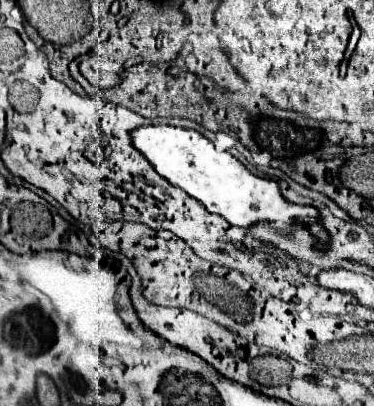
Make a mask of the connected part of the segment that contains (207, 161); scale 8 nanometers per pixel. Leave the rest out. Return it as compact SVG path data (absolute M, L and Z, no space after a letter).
M141 125L131 131L131 143L135 149L139 149L139 153L143 153L143 157L163 179L185 191L189 197L197 199L207 211L225 217L231 225L249 227L257 221L283 223L283 217L295 217L299 223L307 223L311 233L321 241L321 247L325 247L323 241L327 241L329 235L323 229L319 211L315 207L293 205L285 201L277 181L253 175L231 153L217 151L215 145L199 131L175 125Z

